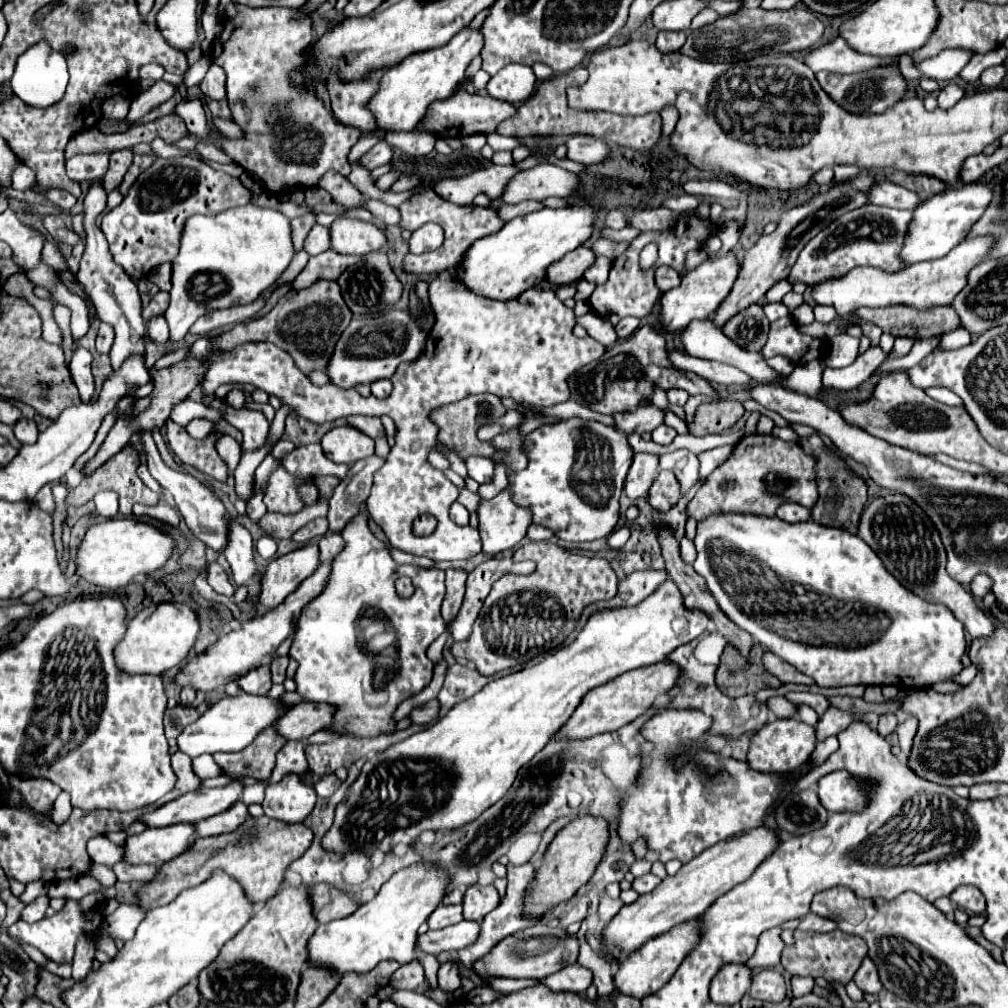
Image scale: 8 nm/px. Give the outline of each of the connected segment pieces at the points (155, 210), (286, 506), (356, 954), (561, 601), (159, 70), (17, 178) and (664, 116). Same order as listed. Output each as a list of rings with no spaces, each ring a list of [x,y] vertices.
[[[155,158],[153,164],[139,174],[123,202],[103,216],[101,230],[109,242],[113,260],[125,268],[129,276],[145,276],[151,268],[173,262],[179,252],[179,236],[183,222],[195,214],[215,216],[227,208],[249,204],[251,192],[233,176],[213,170],[203,160]]]
[[[279,466],[267,484],[267,492],[265,492],[265,504],[269,512],[299,512],[303,508],[303,502],[295,490],[295,486],[299,482],[307,482],[301,480],[297,476],[291,476],[283,466]]]
[[[409,866],[395,872],[377,892],[371,902],[361,904],[351,916],[319,924],[311,940],[307,942],[309,964],[335,970],[343,976],[345,972],[369,972],[381,960],[397,960],[407,964],[415,956],[417,928],[429,918],[429,914],[441,902],[447,876],[441,870],[429,866]]]
[[[525,542],[513,558],[537,560],[537,570],[529,576],[501,576],[493,584],[469,640],[451,646],[457,658],[473,662],[483,676],[527,664],[555,650],[575,630],[585,606],[611,600],[617,594],[617,576],[607,560],[571,554],[549,542]]]
[[[145,64],[145,66],[141,66],[141,70],[139,70],[139,76],[141,76],[141,78],[151,78],[151,80],[159,80],[163,74],[165,74],[165,70],[163,70],[163,66],[159,66],[159,64]]]
[[[19,164],[17,166],[17,170],[13,172],[13,178],[11,178],[11,182],[13,182],[13,188],[15,190],[31,190],[37,182],[35,182],[35,172],[31,172],[27,166],[23,166],[23,164]]]
[[[665,108],[663,112],[661,112],[661,120],[663,120],[663,136],[661,136],[661,140],[665,140],[671,132],[673,132],[673,128],[675,128],[675,124],[677,124],[677,110],[675,108]]]

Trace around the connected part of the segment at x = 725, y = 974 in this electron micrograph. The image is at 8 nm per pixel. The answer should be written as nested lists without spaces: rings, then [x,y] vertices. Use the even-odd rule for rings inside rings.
[[[727,964],[715,974],[711,980],[711,1000],[717,1004],[729,1004],[733,1006],[743,998],[743,994],[749,990],[753,978],[753,970],[745,964]]]

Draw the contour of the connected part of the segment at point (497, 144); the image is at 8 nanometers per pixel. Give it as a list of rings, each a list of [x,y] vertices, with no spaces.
[[[493,132],[493,134],[487,134],[487,144],[489,144],[495,152],[501,152],[501,150],[511,152],[511,150],[515,150],[517,146],[523,146],[525,142],[521,142],[519,138],[507,138],[507,136],[501,136],[501,134]]]

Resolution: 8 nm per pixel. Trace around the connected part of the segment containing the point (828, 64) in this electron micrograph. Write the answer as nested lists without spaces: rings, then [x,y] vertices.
[[[835,38],[833,42],[827,42],[819,48],[813,48],[805,56],[805,64],[813,72],[839,72],[839,74],[851,74],[851,72],[863,72],[879,64],[889,64],[893,58],[877,58],[867,54],[857,54],[851,50],[843,38]]]

